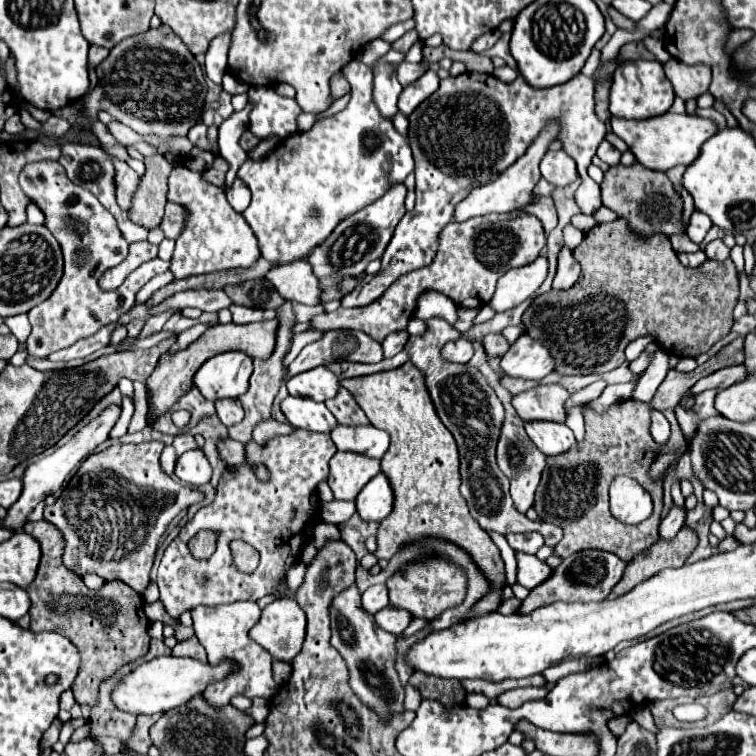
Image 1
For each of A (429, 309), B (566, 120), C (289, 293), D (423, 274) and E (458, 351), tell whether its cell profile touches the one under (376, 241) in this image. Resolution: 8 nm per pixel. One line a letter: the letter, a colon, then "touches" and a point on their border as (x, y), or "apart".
A: apart
B: touches (392, 235)
C: touches (312, 269)
D: apart
E: apart

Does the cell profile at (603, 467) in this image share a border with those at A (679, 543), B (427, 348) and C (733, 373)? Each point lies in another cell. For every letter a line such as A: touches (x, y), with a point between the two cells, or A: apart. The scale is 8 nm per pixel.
A: touches (643, 550)
B: touches (555, 525)
C: touches (713, 371)

